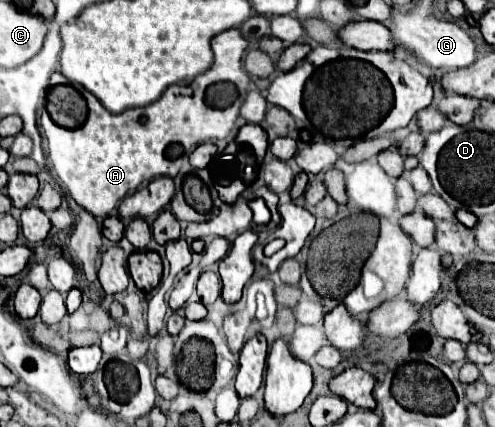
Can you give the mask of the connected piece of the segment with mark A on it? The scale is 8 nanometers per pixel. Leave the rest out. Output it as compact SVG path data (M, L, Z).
M225 30L211 40L211 46L213 46L215 60L213 60L213 66L207 72L199 74L187 86L169 86L159 100L155 100L155 102L151 102L143 108L129 108L121 114L111 114L89 90L79 86L79 92L83 94L88 108L87 120L85 120L83 126L69 130L69 128L55 124L55 122L49 122L49 116L39 118L41 130L47 138L51 172L55 172L55 176L61 180L61 186L65 190L69 190L71 198L81 208L85 208L93 216L101 216L101 218L109 216L117 208L117 204L127 194L135 192L145 180L151 180L151 178L157 178L157 176L171 176L173 178L179 172L179 166L185 160L185 156L189 156L199 144L225 138L231 132L231 128L233 128L233 124L239 116L241 104L235 102L235 104L231 104L223 110L221 108L209 108L205 104L205 90L215 82L231 82L239 90L241 98L247 94L249 76L247 76L247 72L243 70L243 64L241 64L243 54L247 50L247 40L241 36L239 30Z

